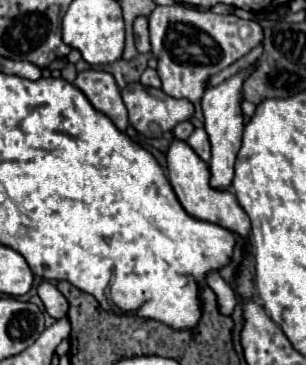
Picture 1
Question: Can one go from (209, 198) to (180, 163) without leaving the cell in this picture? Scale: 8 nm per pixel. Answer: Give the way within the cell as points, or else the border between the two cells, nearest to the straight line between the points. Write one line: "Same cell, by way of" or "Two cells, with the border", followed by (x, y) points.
Same cell, by way of (181, 176)

